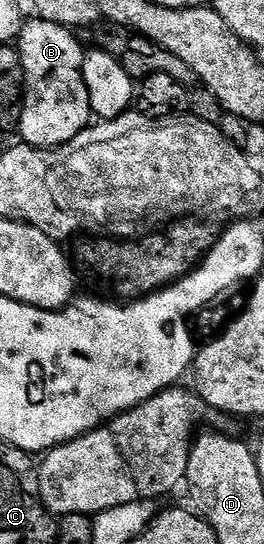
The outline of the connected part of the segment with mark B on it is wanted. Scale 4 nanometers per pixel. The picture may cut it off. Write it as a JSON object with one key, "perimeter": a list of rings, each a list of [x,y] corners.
{"perimeter":[[[38,17],[26,21],[25,27],[21,30],[19,53],[25,73],[26,92],[19,135],[21,134],[20,141],[26,146],[38,146],[41,150],[52,150],[55,146],[62,146],[75,140],[75,136],[89,129],[94,121],[95,115],[87,94],[87,84],[81,71],[87,50],[86,47],[81,47],[80,40],[73,34],[76,33],[68,26],[60,26]]]}

